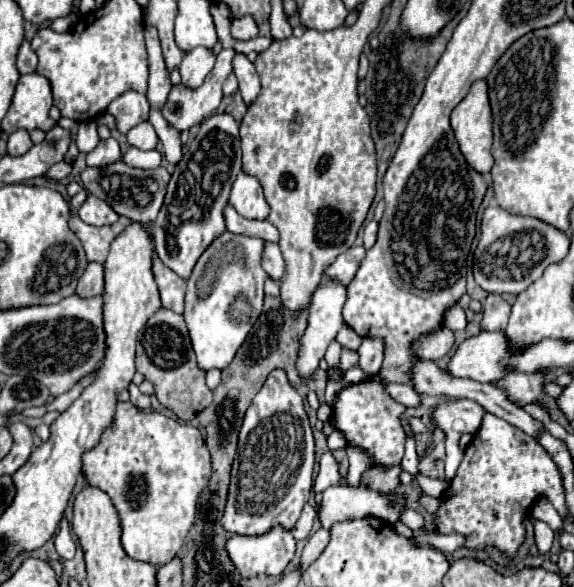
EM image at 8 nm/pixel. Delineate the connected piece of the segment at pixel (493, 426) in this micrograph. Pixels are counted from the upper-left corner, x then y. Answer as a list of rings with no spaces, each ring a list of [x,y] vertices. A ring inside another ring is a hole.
[[[485,414],[479,432],[465,448],[465,458],[459,464],[449,488],[445,490],[437,512],[433,514],[433,524],[437,534],[463,534],[465,548],[469,550],[495,546],[507,558],[513,558],[525,540],[525,520],[529,516],[527,510],[541,498],[557,504],[557,488],[547,488],[547,452],[535,444],[535,438],[519,432],[519,428],[507,424],[505,420],[499,420],[497,416]]]

